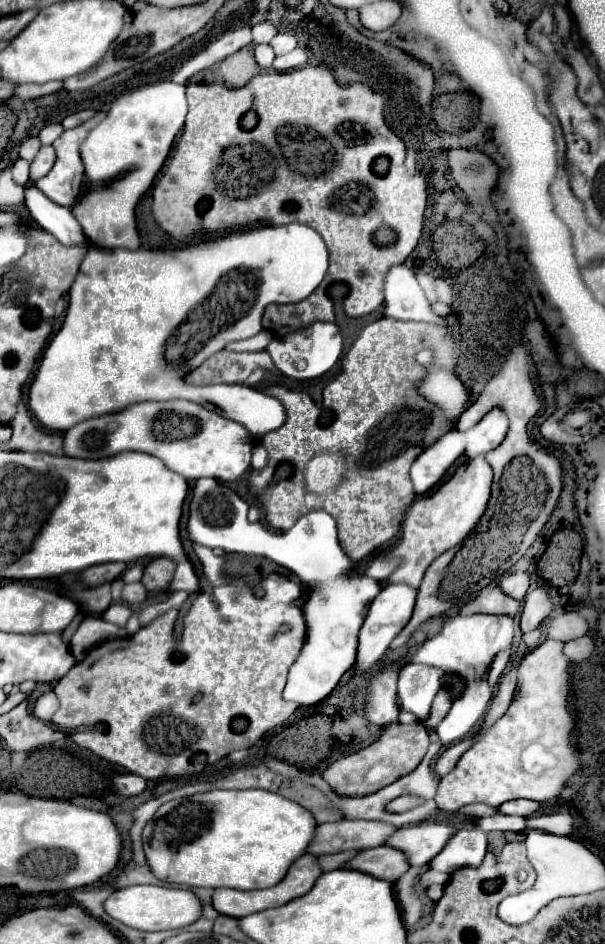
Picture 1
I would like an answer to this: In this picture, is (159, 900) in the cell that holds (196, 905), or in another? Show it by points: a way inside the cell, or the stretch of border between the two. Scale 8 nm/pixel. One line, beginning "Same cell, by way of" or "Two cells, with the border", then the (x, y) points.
Same cell, by way of (161, 898)

